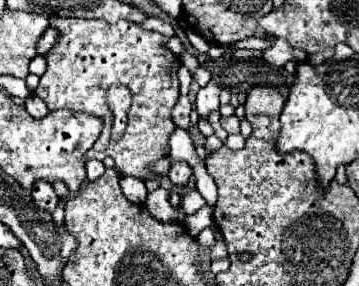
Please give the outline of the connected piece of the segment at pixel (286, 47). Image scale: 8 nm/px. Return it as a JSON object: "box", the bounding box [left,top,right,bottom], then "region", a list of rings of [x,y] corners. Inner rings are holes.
{"box":[263,38,307,66],"region":[[[279,38],[269,50],[263,52],[263,60],[267,64],[273,64],[273,66],[285,66],[289,60],[293,60],[293,62],[305,62],[305,58],[307,58],[305,52],[295,50],[283,38]]]}

